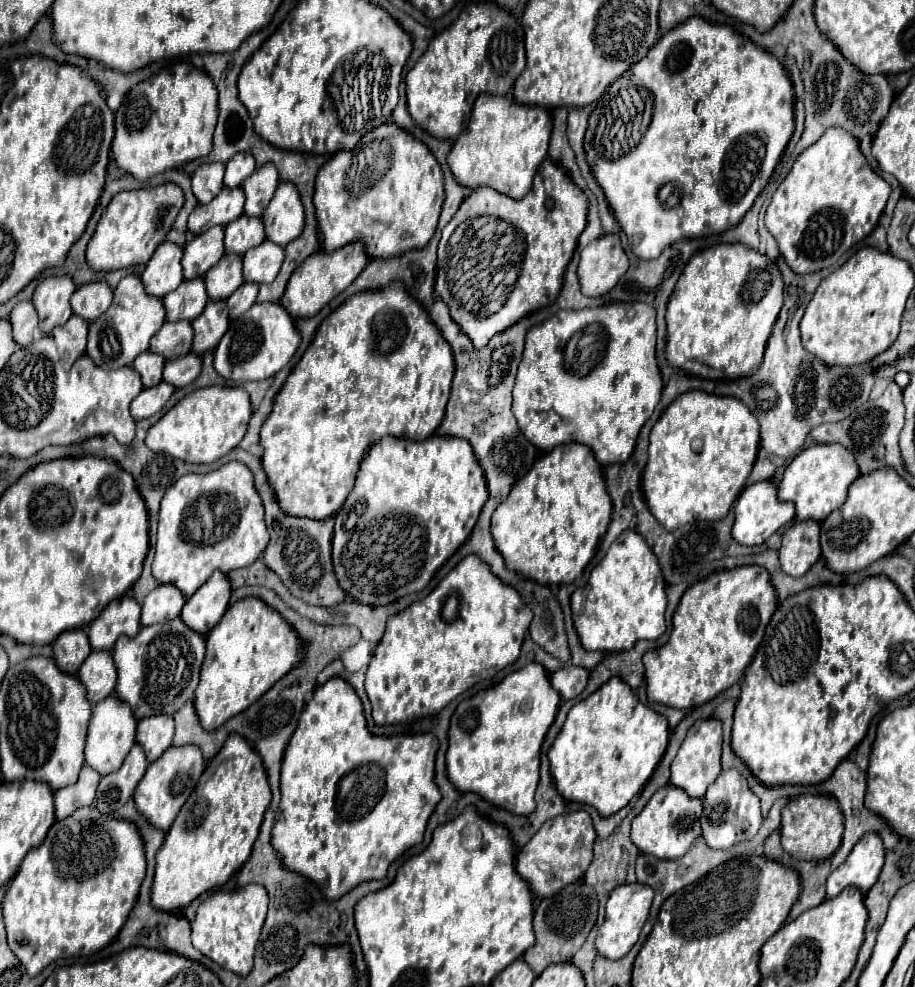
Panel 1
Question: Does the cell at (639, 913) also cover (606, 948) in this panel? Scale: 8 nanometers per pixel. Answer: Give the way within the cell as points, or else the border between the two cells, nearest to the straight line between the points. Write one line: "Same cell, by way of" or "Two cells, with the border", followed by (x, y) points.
Same cell, by way of (635, 911), (611, 933)

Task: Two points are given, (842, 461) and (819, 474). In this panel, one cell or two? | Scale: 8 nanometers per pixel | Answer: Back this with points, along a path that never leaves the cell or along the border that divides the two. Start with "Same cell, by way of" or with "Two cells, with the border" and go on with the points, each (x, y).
Same cell, by way of (830, 464)

